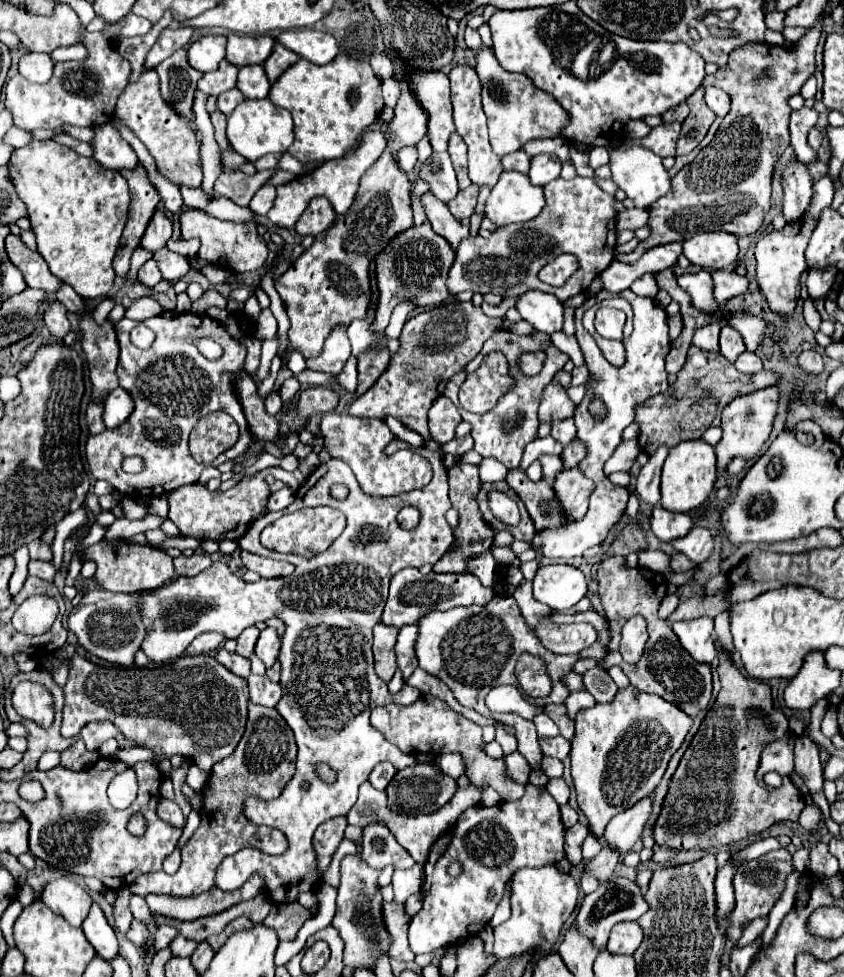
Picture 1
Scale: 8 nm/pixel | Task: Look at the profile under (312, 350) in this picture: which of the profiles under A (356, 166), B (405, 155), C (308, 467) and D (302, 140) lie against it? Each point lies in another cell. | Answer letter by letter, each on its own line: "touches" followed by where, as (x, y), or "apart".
A: touches (359, 184)
B: touches (401, 169)
C: apart
D: apart

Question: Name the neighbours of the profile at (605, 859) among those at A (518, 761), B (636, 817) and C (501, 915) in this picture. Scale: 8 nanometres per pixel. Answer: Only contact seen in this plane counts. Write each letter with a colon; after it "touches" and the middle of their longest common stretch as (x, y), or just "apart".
A: apart
B: touches (613, 850)
C: apart

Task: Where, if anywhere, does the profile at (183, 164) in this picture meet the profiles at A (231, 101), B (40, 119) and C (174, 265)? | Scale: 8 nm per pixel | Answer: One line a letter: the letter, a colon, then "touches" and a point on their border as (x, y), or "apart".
A: apart
B: touches (117, 101)
C: apart

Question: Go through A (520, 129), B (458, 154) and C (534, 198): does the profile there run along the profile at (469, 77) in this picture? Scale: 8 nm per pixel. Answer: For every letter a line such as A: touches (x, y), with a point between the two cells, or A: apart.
A: touches (485, 114)
B: touches (466, 155)
C: touches (498, 178)

